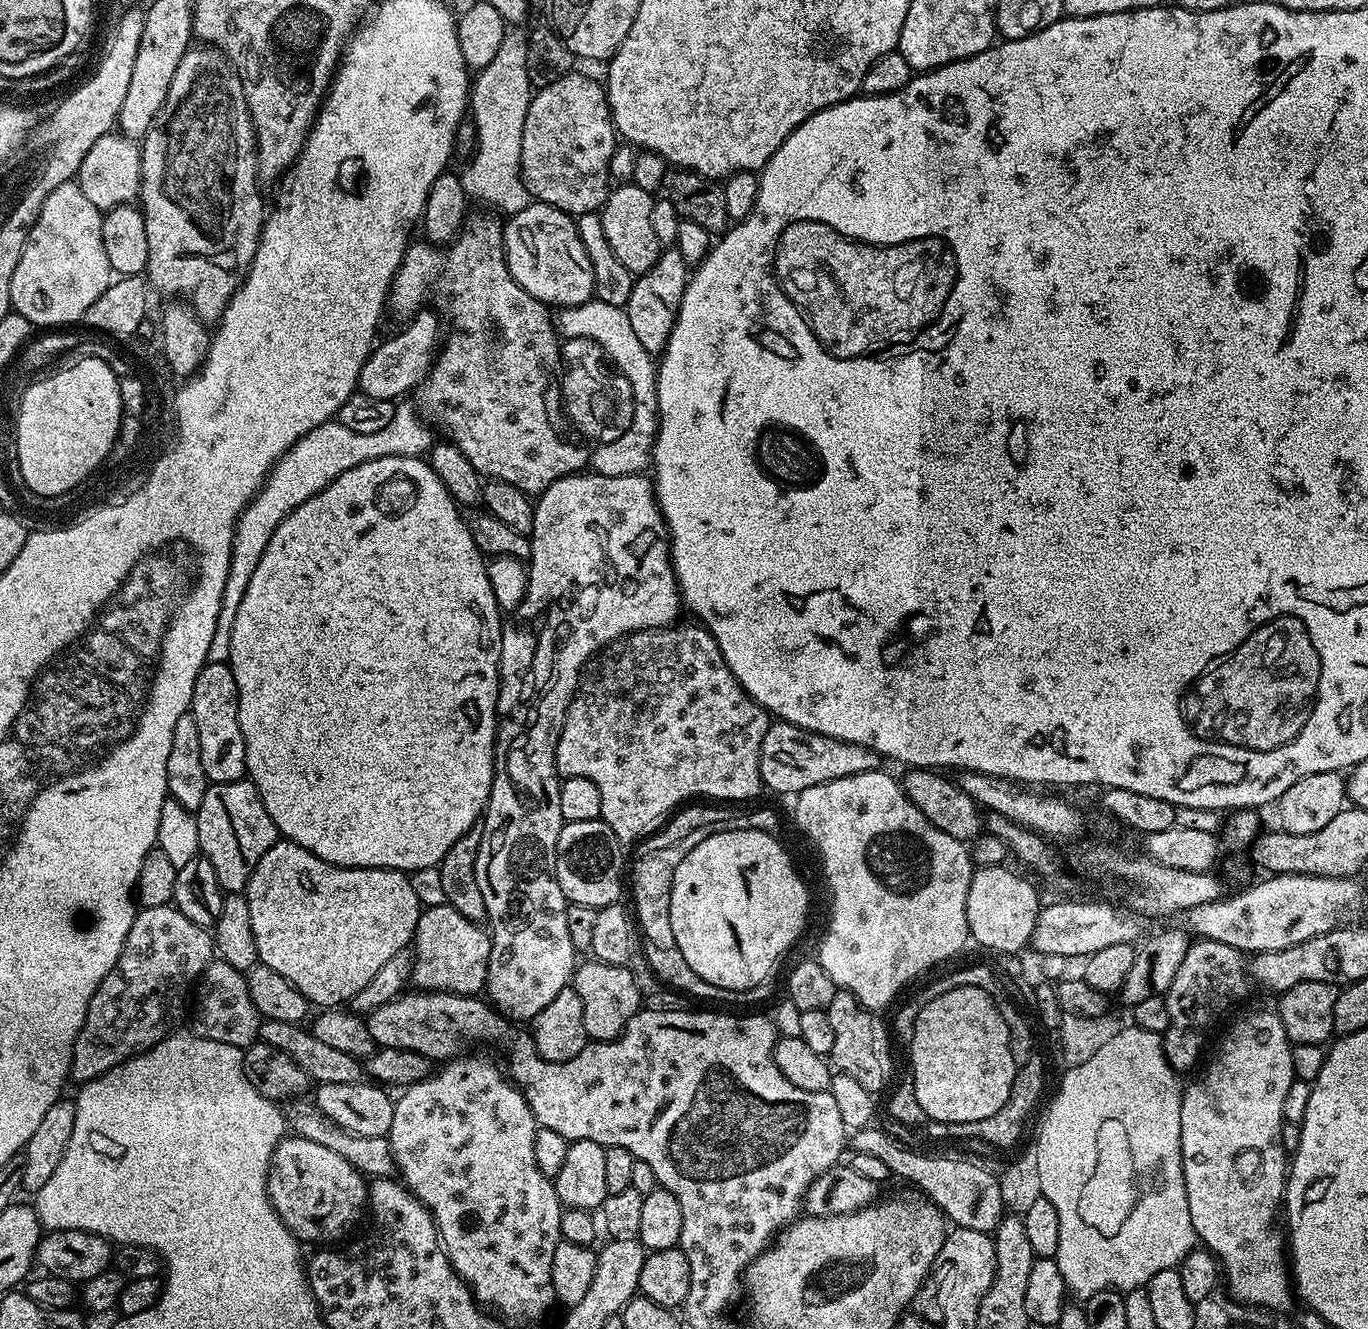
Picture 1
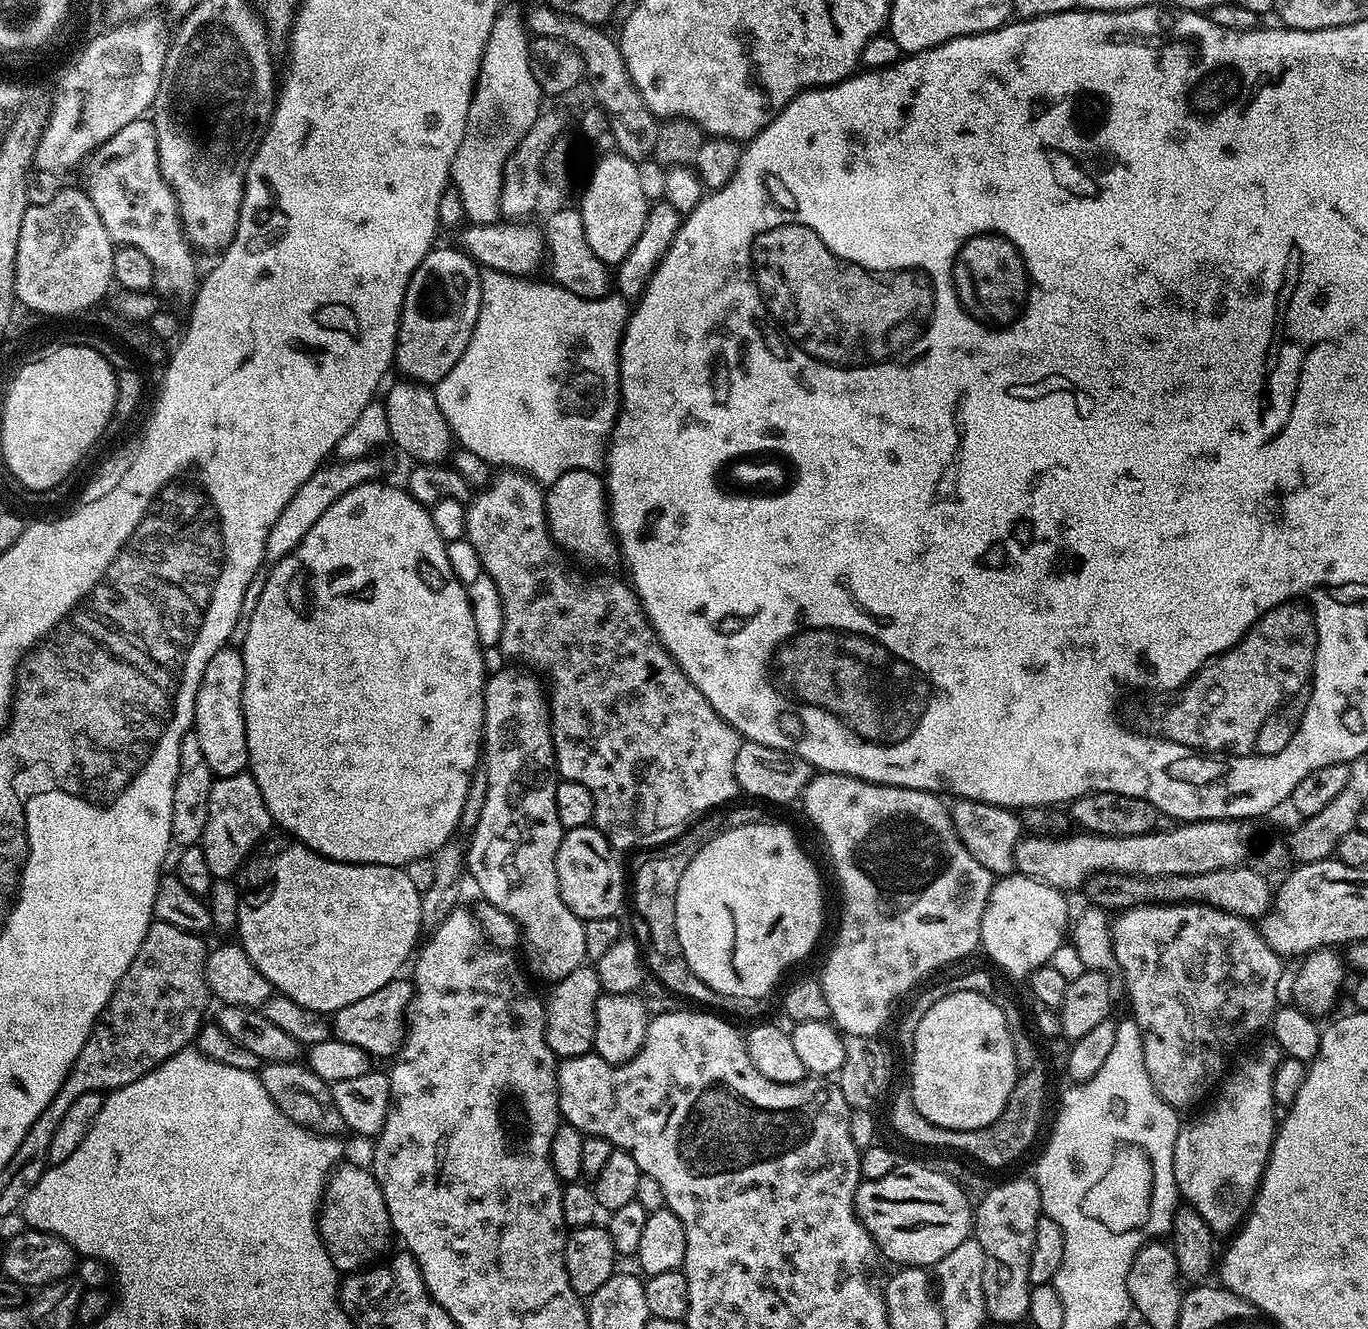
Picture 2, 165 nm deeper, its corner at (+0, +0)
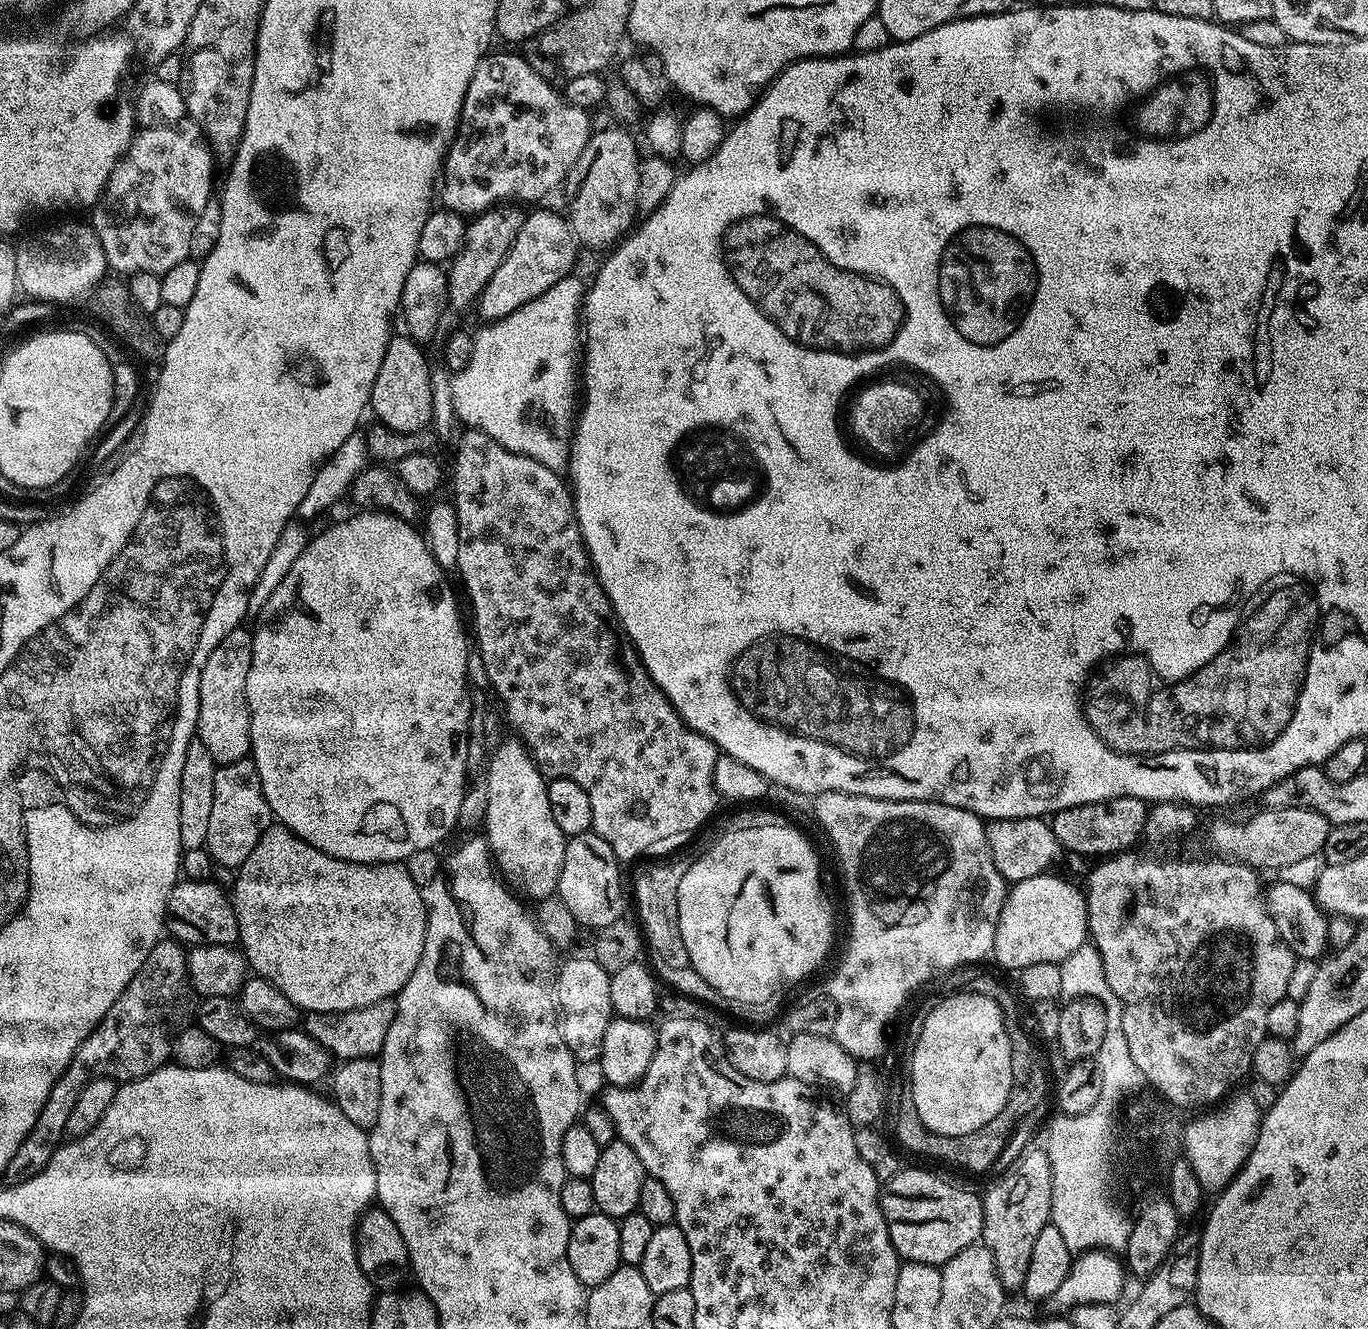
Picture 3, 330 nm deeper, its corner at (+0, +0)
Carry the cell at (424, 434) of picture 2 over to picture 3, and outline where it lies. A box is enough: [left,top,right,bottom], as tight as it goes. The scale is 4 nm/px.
[371,334,432,432]

